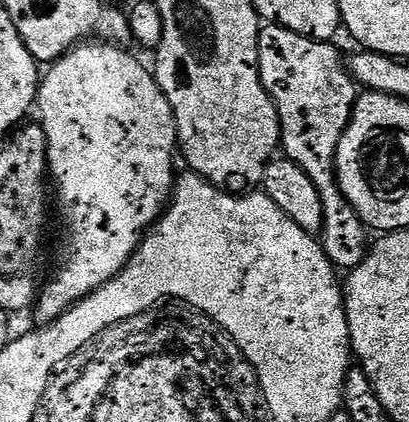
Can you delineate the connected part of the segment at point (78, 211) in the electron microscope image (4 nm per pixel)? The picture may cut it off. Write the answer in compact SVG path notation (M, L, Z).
M85 42L67 52L61 60L55 61L43 73L38 93L38 112L40 108L39 123L44 129L48 139L48 170L54 192L60 195L60 216L64 219L64 233L60 236L60 261L56 264L56 280L52 280L41 287L34 305L34 313L40 319L41 325L51 324L62 313L68 311L79 300L85 300L92 292L97 292L106 282L110 282L119 272L130 263L132 256L138 251L141 240L151 229L152 225L160 219L165 208L168 207L174 191L174 175L172 176L172 155L178 152L176 139L176 119L172 113L170 102L166 94L156 84L156 77L148 72L131 56L124 52L123 47L111 42Z

